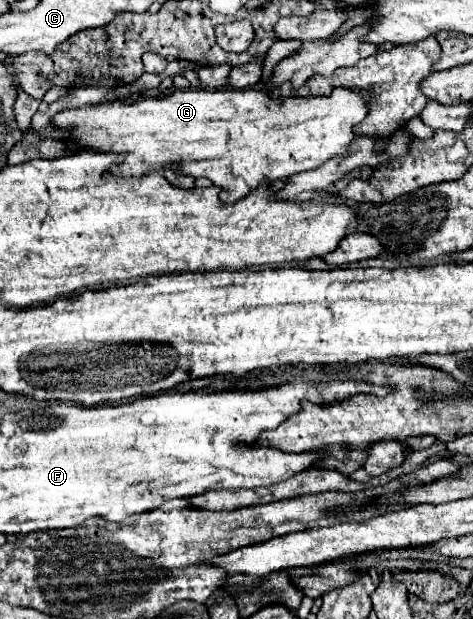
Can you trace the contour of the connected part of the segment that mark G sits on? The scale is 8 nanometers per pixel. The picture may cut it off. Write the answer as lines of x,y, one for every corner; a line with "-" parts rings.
334,87
330,95
322,95
322,97
286,97
284,101
280,101
278,97
268,95
266,91
258,91
258,89
246,89
246,91
238,91
238,89
218,89
218,91
206,91
206,89
184,89
184,91
174,91
170,97
162,97
162,99
142,99
136,103
106,103
106,105
94,105
94,107
80,107
80,109
68,109
62,111
54,117
54,125
58,127
68,127
70,129
70,139
76,141
82,147
90,147
96,151
116,151
116,153
128,153
126,161
120,165
112,167
114,175
126,175
126,177
138,177
144,175
148,171
158,171
164,167
178,167
180,173
194,173
194,177
208,177
214,185
222,187
222,201
224,203
234,203
242,197
246,197
252,187
258,187
258,183
262,179
270,179
270,181
278,181
284,179
288,175
300,173
300,171
310,171
314,167
320,167
322,163
326,163
326,159
332,159
336,155
348,155
350,151
350,143
354,139
354,125
358,125
366,115
368,115
368,101
370,95
374,93
374,89
348,89
348,87

